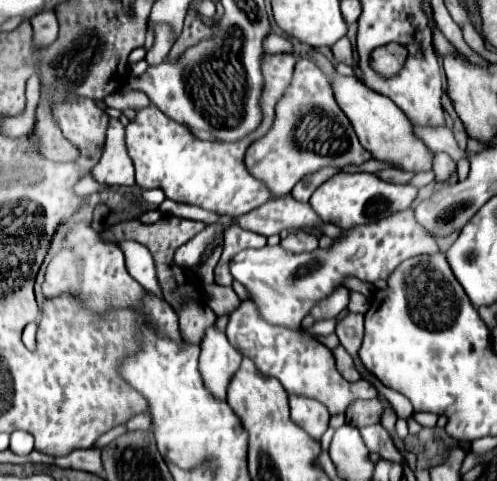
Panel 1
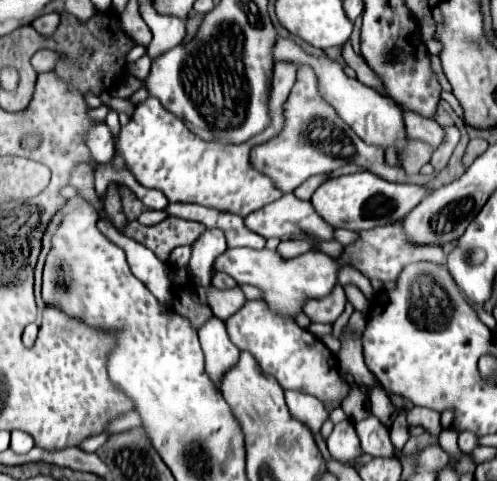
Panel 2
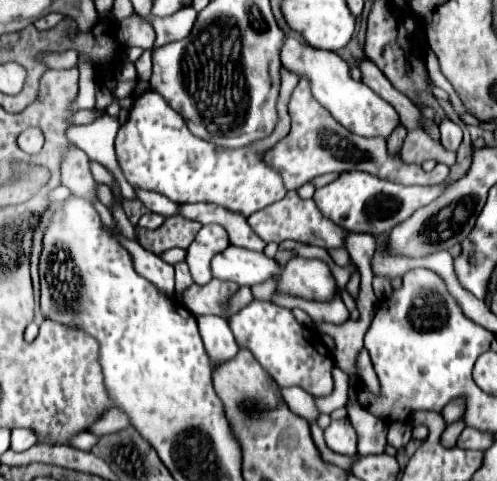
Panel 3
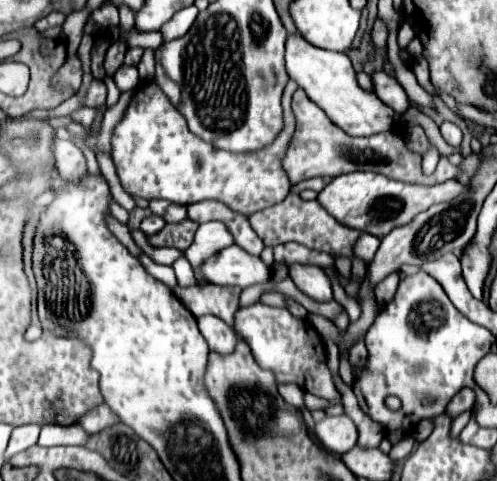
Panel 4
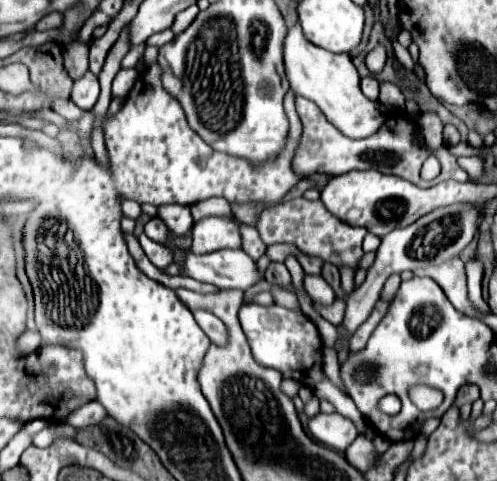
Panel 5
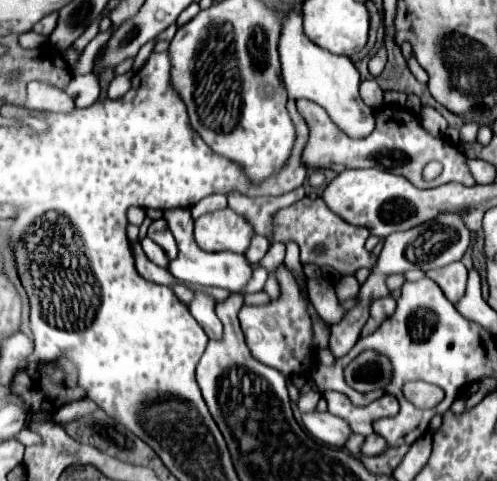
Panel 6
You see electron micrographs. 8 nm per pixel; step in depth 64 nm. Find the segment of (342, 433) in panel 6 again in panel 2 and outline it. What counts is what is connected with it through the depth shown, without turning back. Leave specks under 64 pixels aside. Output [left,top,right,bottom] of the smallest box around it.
[326,420,362,462]

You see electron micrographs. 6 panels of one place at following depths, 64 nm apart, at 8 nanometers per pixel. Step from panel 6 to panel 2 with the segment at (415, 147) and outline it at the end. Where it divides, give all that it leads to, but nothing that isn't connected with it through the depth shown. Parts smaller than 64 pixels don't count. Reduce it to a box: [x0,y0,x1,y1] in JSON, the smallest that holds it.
[252,68,440,192]

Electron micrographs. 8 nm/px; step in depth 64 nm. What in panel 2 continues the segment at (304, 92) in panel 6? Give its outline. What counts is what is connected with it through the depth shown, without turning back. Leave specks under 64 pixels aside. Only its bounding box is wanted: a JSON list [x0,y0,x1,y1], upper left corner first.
[274,38,408,152]

